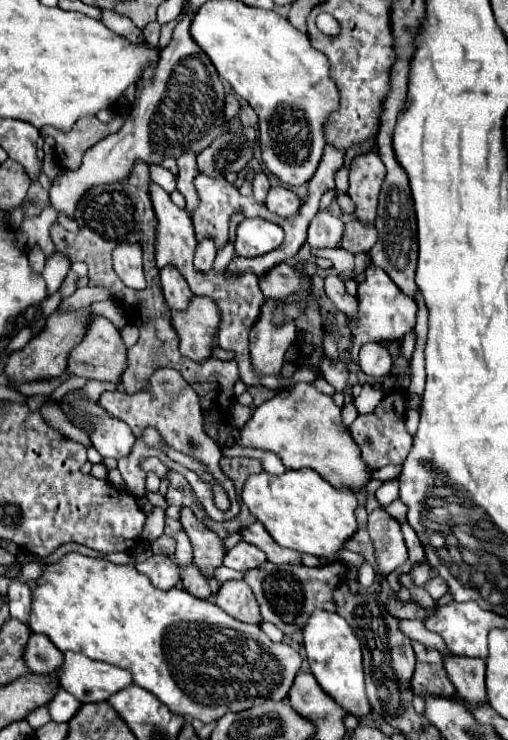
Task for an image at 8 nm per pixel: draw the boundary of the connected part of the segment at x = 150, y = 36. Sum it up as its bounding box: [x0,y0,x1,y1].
[143,21,161,46]

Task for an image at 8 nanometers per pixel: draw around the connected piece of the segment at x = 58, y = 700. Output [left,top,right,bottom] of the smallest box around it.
[47,688,81,722]

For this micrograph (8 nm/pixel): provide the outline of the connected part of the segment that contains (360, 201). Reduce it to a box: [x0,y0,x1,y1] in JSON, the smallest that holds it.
[347,144,385,222]

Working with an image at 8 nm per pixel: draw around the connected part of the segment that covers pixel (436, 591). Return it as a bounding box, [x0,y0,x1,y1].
[425,574,447,600]

